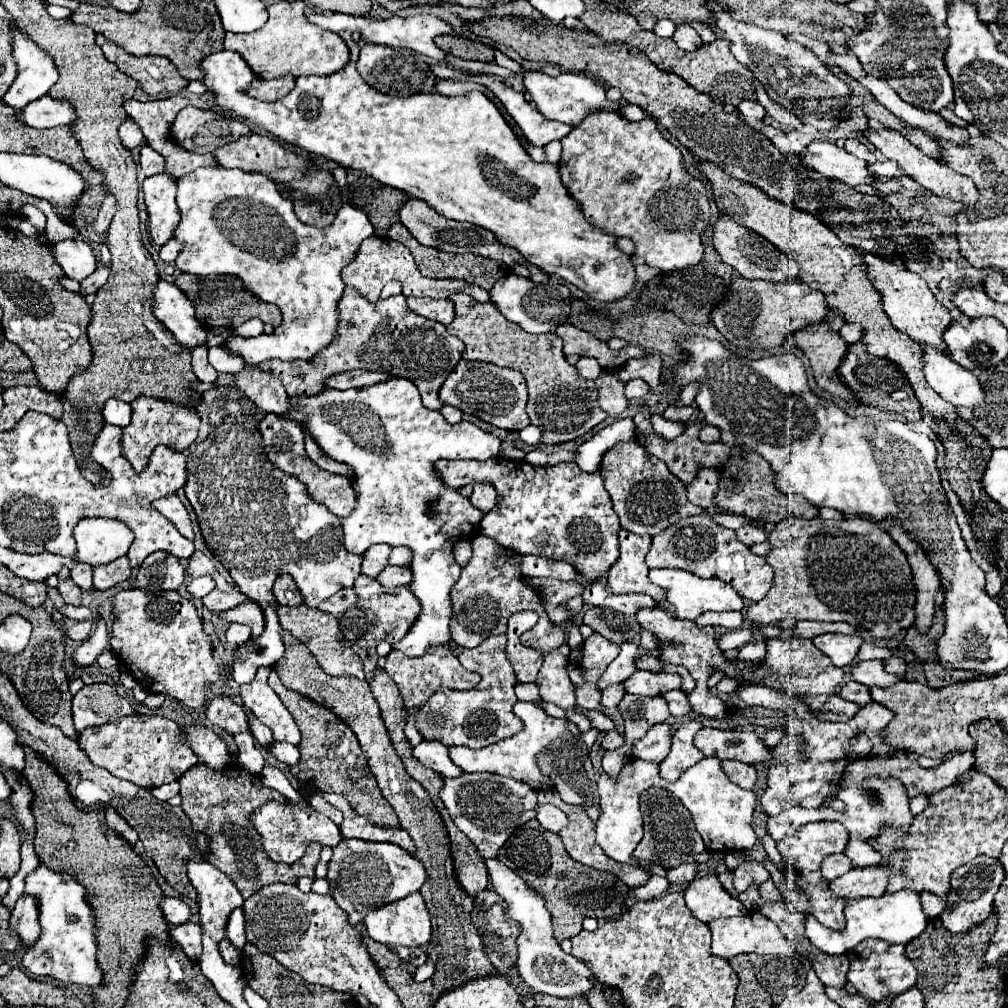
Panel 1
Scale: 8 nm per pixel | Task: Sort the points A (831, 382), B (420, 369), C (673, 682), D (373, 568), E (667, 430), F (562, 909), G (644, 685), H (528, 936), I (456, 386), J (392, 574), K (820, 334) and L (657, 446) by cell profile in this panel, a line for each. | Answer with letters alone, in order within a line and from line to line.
A K
B
C G
D
E
F
H
I
J
L

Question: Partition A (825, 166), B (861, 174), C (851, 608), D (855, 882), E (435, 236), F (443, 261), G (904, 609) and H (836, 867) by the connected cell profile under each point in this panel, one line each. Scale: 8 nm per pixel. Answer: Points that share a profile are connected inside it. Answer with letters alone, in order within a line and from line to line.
A B
C G
D
E
F
H

